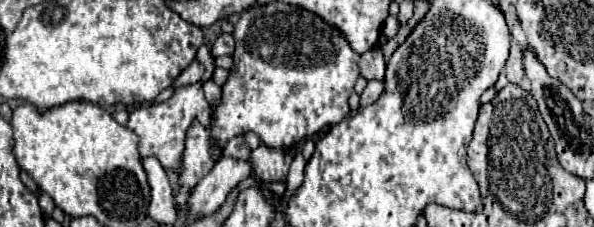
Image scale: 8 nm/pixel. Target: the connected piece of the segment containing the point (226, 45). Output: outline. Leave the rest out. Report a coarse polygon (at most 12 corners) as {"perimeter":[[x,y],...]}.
{"perimeter":[[220,34],[210,54],[212,58],[232,56],[232,34]]}

